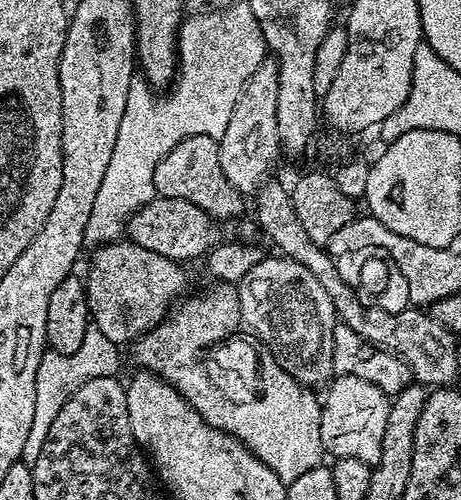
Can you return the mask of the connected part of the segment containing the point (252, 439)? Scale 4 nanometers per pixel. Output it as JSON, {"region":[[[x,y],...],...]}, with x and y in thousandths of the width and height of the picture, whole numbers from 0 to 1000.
{"region":[[[469,568],[462,574],[427,596],[401,594],[380,614],[382,630],[377,620],[371,632],[284,686],[282,700],[304,730],[297,734],[369,766],[447,848],[514,876],[603,952],[607,964],[623,968],[646,960],[646,952],[672,944],[672,936],[696,930],[701,916],[694,914],[707,908],[694,854],[696,798],[683,796],[675,778],[653,772],[638,752],[612,738],[597,742],[592,764],[570,766],[573,782],[549,804],[510,804],[477,782],[484,778],[451,750],[438,710],[456,688],[510,670],[525,646],[512,572]]]}

